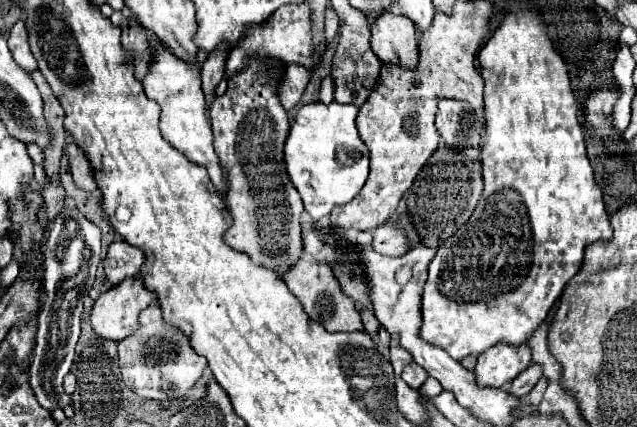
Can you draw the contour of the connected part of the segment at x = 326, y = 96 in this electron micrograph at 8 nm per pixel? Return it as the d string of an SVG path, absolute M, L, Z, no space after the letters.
M329 76L321 82L319 102L321 102L321 104L331 104L331 102L333 102L333 78L329 78Z

